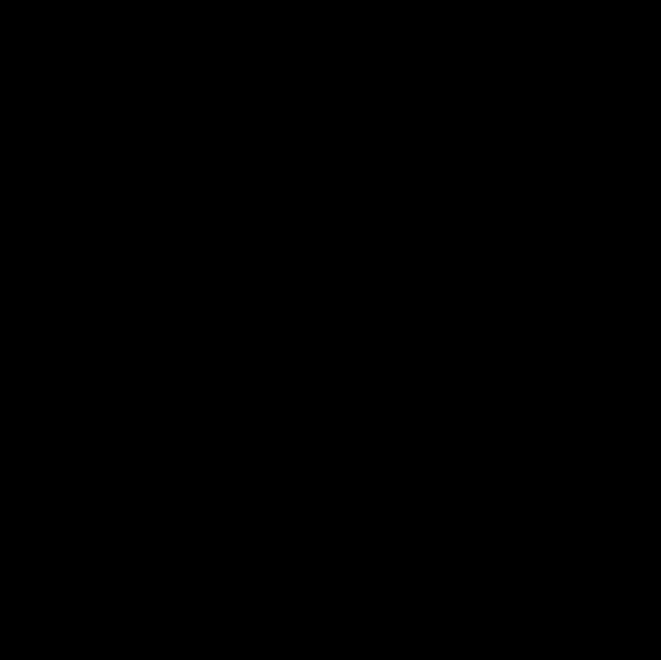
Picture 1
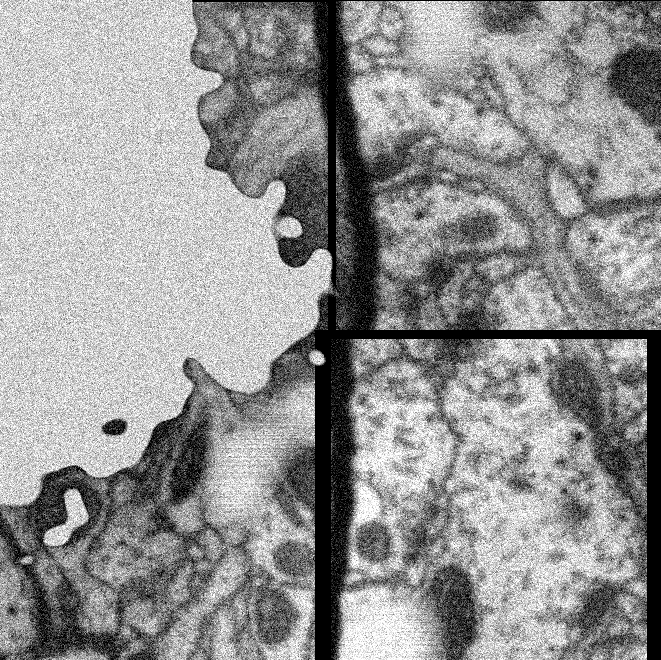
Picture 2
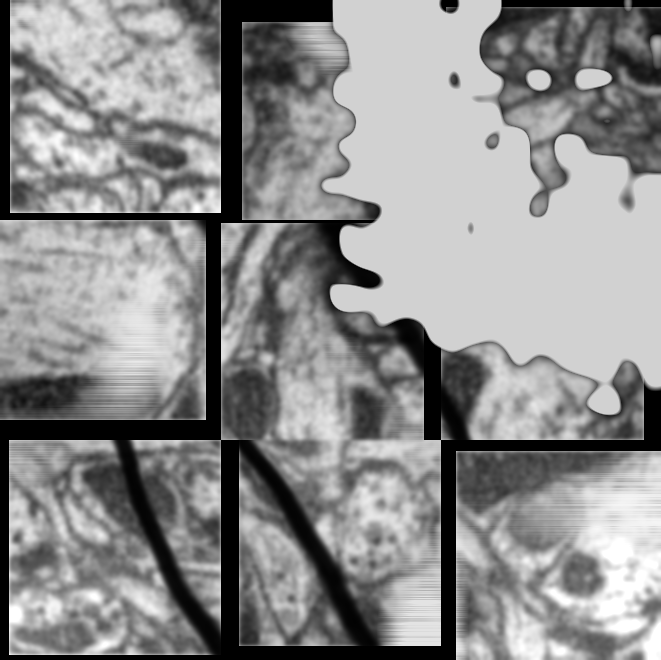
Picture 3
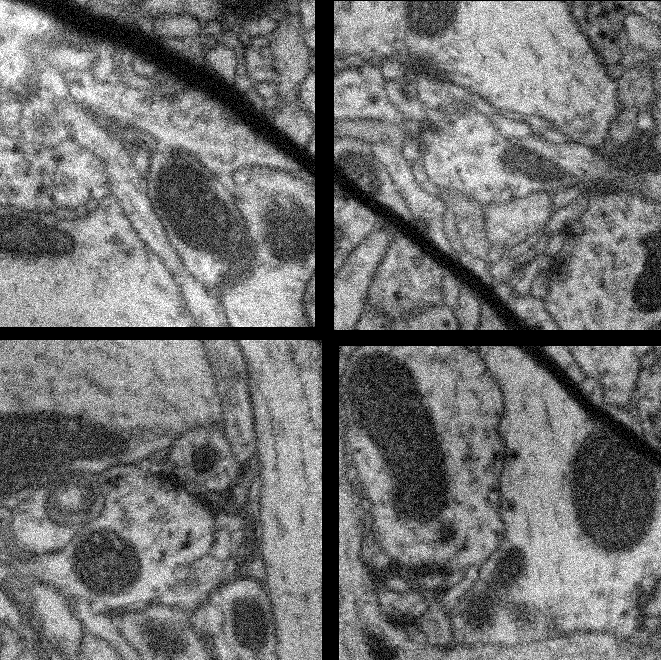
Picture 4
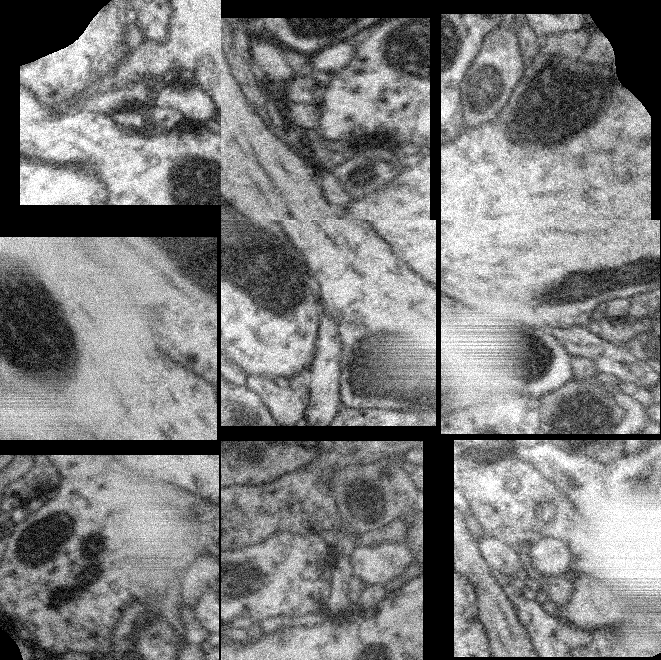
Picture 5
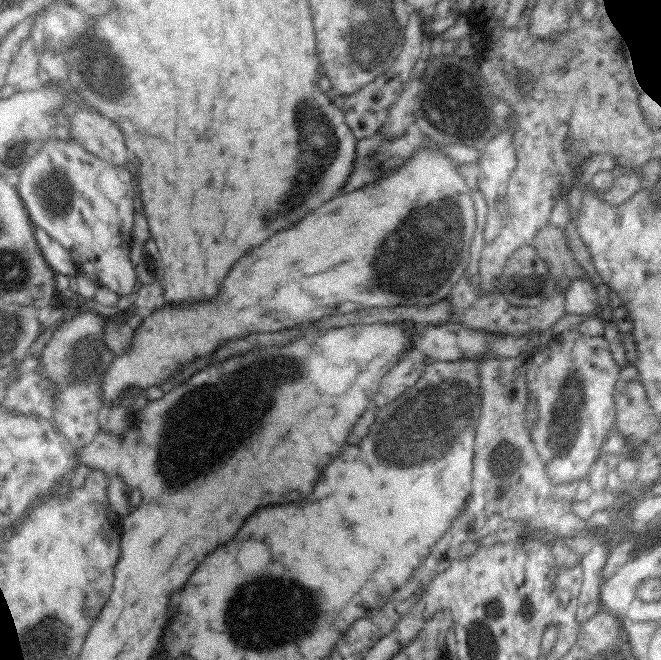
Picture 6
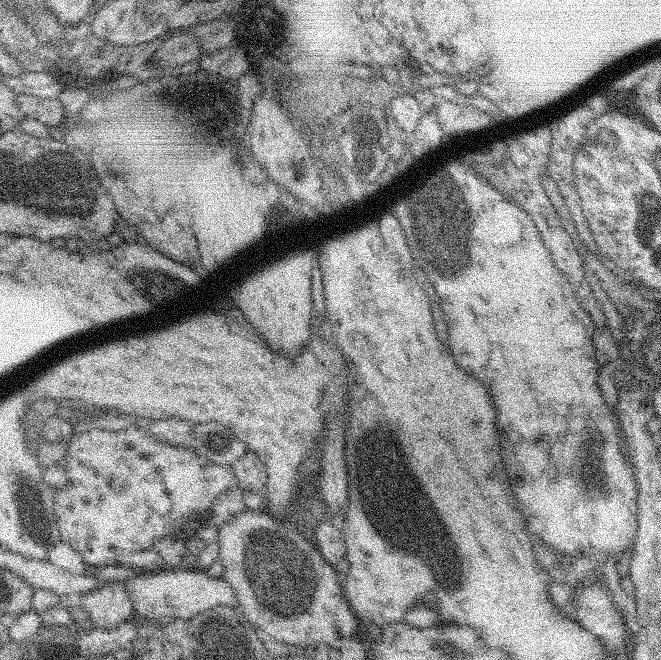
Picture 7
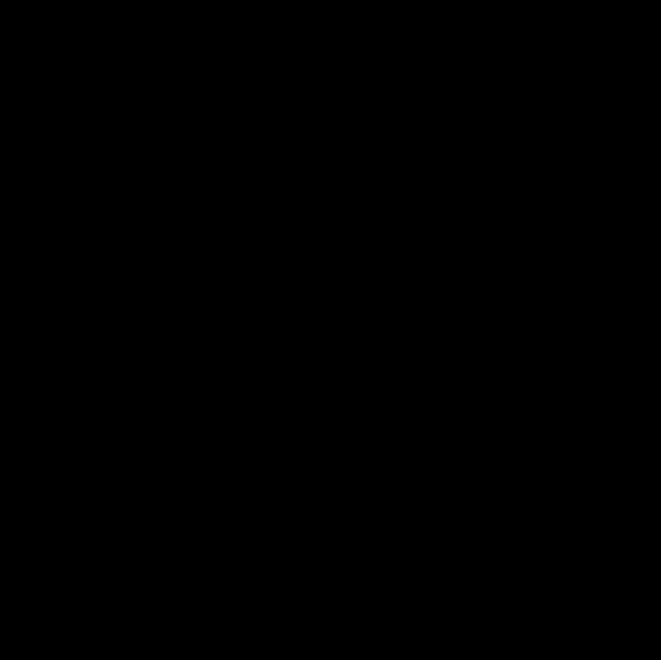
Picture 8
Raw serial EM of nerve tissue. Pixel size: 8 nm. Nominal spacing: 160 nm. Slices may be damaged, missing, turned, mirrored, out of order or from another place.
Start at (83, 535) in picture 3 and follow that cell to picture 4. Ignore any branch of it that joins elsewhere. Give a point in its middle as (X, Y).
(227, 137)

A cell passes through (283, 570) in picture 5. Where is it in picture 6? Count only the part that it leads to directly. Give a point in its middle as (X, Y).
(573, 378)

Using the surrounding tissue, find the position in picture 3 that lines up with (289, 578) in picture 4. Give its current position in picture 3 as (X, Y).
(285, 357)

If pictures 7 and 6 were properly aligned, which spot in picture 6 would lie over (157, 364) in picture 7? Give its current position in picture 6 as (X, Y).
(187, 205)

